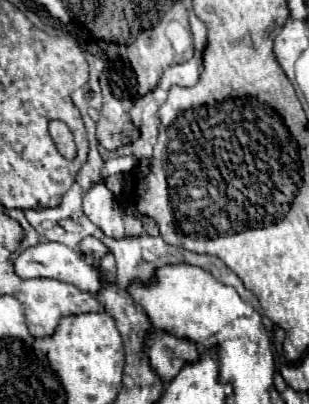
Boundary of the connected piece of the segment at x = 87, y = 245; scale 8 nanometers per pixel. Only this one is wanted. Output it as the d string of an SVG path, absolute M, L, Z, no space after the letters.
M85 238L79 242L79 250L85 254L85 258L89 258L91 262L99 262L105 254L107 254L107 246L97 240L97 238Z

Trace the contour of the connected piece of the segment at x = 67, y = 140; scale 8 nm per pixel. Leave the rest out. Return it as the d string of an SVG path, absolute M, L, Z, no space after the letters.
M51 120L49 122L49 132L59 148L59 152L67 158L67 160L73 160L77 156L77 150L75 150L75 142L73 142L73 136L67 128L67 124L59 122L59 120Z

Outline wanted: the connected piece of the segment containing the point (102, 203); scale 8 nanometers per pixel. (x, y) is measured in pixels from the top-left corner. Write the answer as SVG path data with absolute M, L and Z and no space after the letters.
M103 182L93 184L83 196L83 212L107 236L119 238L119 234L123 234L123 224L119 222L117 214L117 200L107 186L103 186Z

